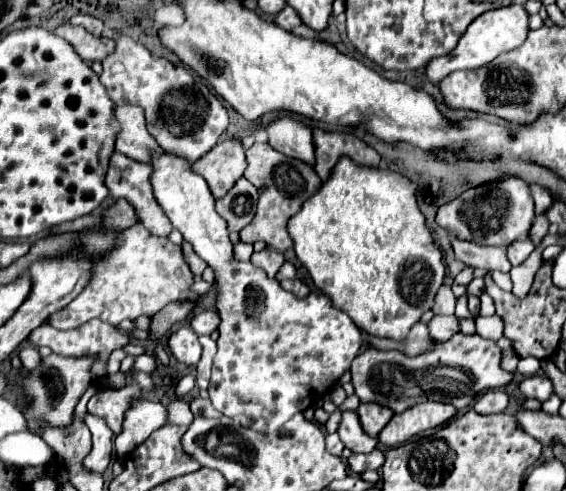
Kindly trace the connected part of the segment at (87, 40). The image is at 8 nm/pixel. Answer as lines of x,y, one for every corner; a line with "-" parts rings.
59,25
55,29
55,33
63,39
67,39
73,49
77,51
77,55
87,61
87,63
93,63
93,61
103,61
107,59
113,51
115,51
115,41
113,39
105,39
105,37
95,37
91,33
87,33
85,29
81,27
75,27
75,25

